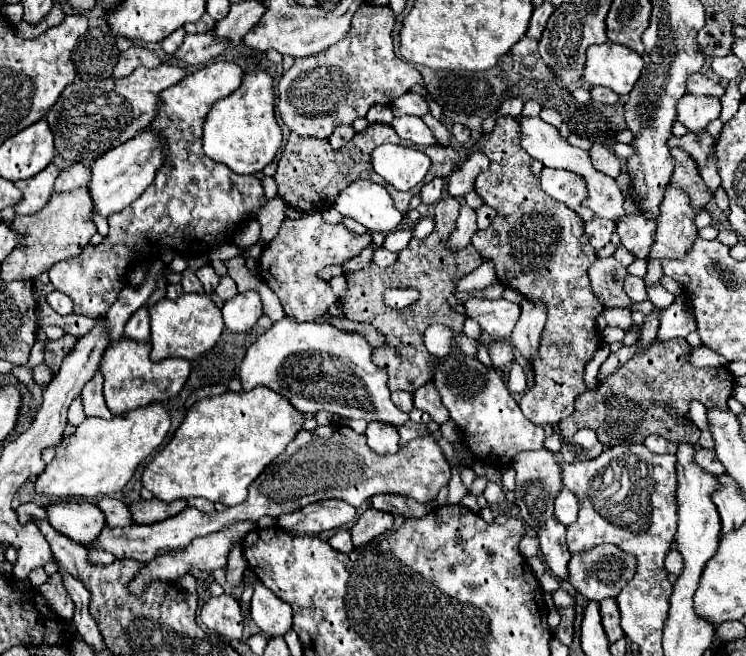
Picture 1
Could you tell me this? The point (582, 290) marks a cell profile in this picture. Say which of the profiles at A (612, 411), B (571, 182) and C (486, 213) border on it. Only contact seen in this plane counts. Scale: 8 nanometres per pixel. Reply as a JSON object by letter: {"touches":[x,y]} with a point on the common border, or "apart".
{"A":{"touches":[574,408]},"B":{"touches":[558,200]},"C":{"touches":[493,217]}}

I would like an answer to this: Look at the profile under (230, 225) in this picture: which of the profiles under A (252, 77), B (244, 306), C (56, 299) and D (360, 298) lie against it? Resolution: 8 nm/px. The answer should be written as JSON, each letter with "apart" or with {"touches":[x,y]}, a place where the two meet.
{"A":{"touches":[202,133]},"B":"apart","C":{"touches":[67,296]},"D":"apart"}

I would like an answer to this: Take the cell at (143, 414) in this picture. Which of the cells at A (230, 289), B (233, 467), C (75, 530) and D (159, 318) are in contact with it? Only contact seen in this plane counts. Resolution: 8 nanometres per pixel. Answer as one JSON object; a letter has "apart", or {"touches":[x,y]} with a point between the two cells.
{"A":"apart","B":{"touches":[146,460]},"C":{"touches":[73,498]},"D":"apart"}

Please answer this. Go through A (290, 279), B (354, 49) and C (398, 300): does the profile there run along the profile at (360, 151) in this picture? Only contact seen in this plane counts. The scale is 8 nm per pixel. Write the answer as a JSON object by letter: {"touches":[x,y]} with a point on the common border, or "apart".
{"A":{"touches":[312,212]},"B":{"touches":[308,136]},"C":"apart"}

